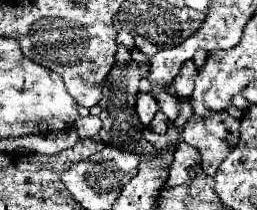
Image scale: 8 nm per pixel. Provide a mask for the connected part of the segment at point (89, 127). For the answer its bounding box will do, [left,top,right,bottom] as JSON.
[74,115,102,139]

